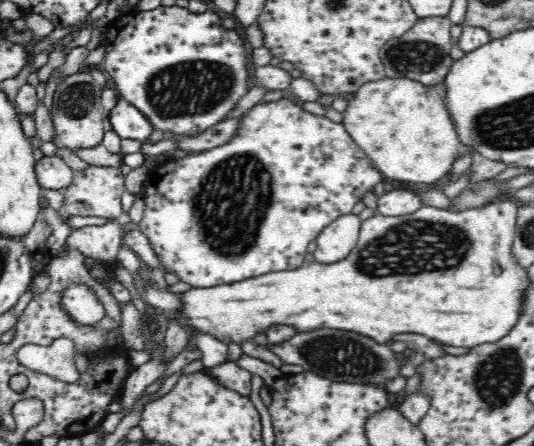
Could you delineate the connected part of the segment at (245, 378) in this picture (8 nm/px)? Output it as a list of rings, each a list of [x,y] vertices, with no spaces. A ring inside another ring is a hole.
[[[227,360],[212,367],[204,367],[202,373],[208,374],[221,388],[236,392],[239,396],[249,397],[251,394],[254,374],[239,366],[239,363]]]

